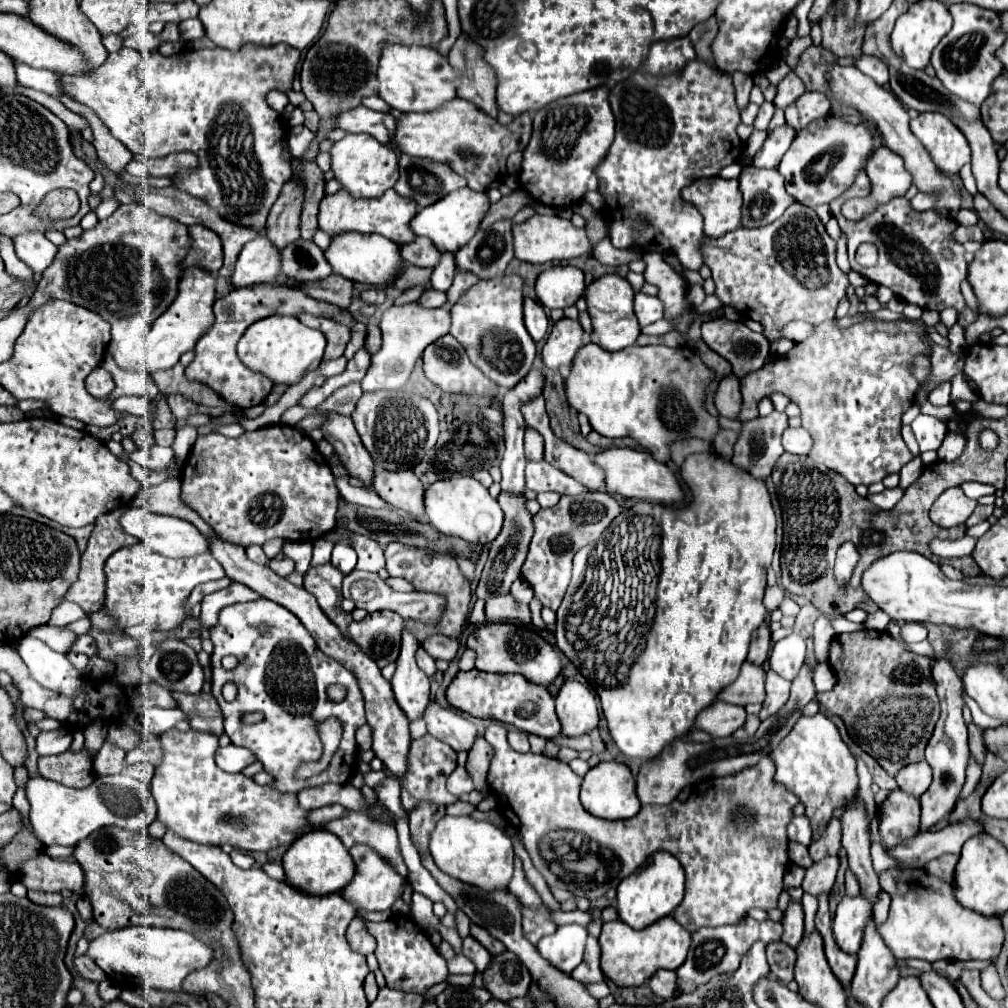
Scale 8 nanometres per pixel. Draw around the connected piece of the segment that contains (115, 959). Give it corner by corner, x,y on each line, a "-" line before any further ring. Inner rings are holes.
124,927
106,931
98,939
92,939
86,955
90,955
112,979
116,979
116,975
132,975
144,987
176,991
182,989
180,985
188,973
204,969
208,963
212,963
214,949
188,931
160,927

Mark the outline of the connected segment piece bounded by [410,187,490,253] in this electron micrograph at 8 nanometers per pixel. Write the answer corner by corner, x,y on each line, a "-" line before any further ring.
468,187
458,189
456,193
450,193
448,197
444,197
444,201
430,205
428,209
422,209
410,223
412,231
416,237
428,237
440,251
448,251
448,253
456,253
460,247
464,247
464,243
468,239
474,237
474,233
478,231
478,225
482,221
482,217
486,215
490,203
486,193
476,193

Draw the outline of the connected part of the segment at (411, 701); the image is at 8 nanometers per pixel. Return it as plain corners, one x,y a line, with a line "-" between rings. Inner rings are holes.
404,627
402,629
402,647
400,647
400,655
396,659
396,673
390,683
392,683
392,691
394,691
394,697
400,705
400,709
404,709
404,713
410,721
418,719
420,713
430,703
428,677
418,669
416,659
414,659
418,647
420,647
420,643
416,641
414,633
408,627

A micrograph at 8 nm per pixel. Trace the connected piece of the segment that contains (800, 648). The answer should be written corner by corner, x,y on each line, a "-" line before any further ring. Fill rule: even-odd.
792,633
774,643
772,655
770,655
770,669
780,673
780,677
792,681
800,671
800,665
804,663
804,655
806,655
804,639

